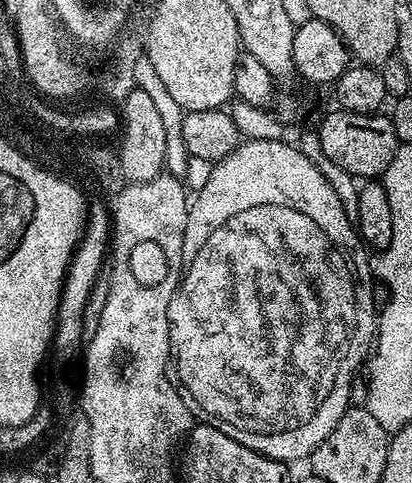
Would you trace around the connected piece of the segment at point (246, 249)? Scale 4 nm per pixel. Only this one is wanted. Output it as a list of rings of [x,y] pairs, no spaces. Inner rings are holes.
[[[288,140],[241,141],[230,156],[215,163],[210,172],[210,181],[191,199],[186,220],[184,237],[184,272],[176,287],[168,309],[171,357],[174,359],[174,382],[190,408],[193,419],[205,426],[226,432],[238,444],[257,450],[268,458],[295,464],[299,458],[307,459],[328,436],[343,414],[350,407],[352,398],[352,377],[356,369],[365,365],[378,329],[378,302],[372,299],[374,275],[370,265],[370,254],[366,249],[353,219],[344,211],[344,202],[328,183],[320,166],[315,166]]]

